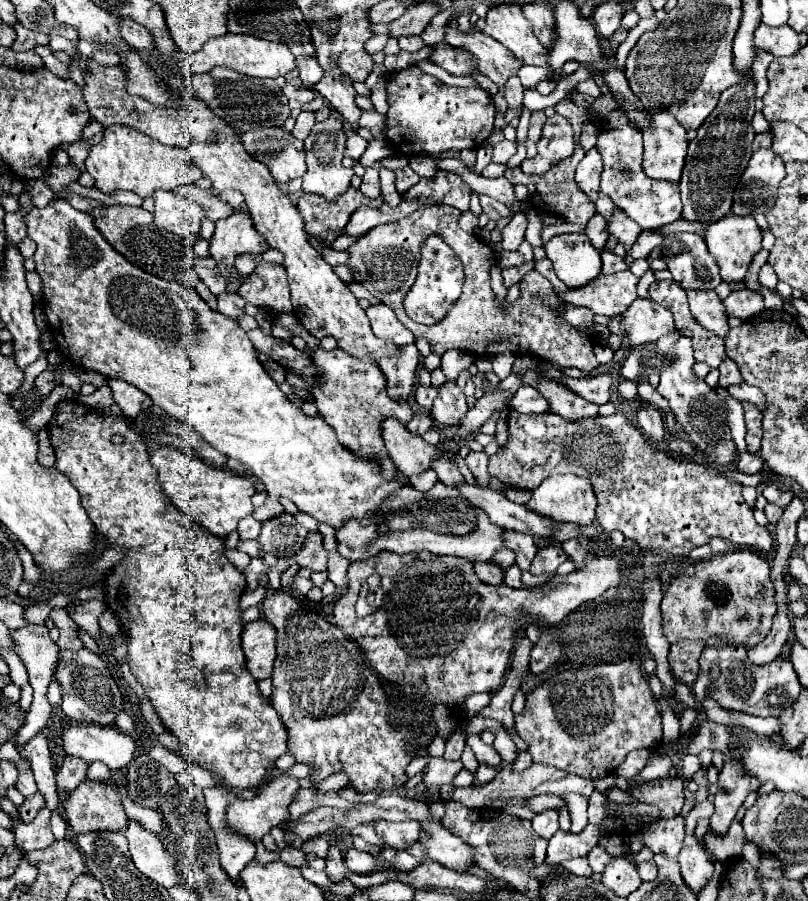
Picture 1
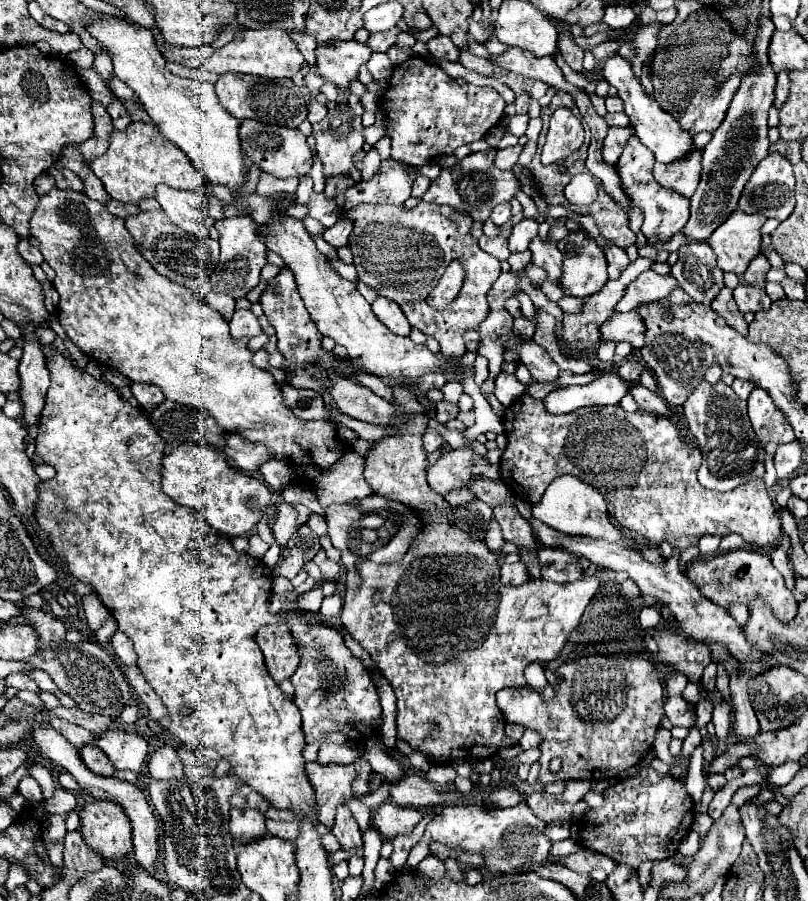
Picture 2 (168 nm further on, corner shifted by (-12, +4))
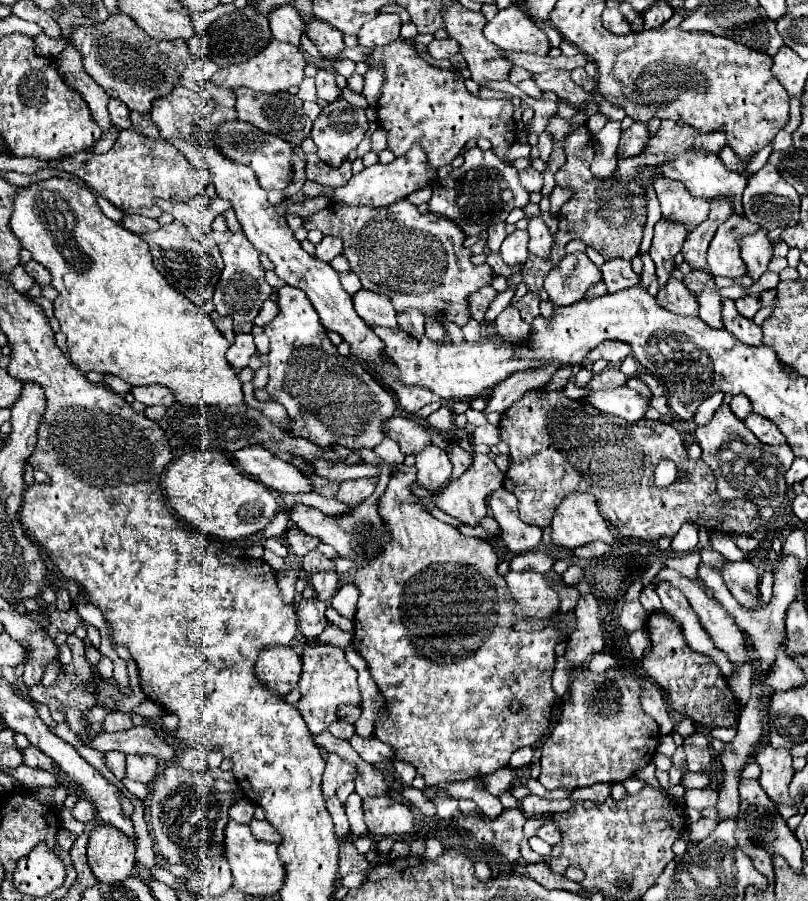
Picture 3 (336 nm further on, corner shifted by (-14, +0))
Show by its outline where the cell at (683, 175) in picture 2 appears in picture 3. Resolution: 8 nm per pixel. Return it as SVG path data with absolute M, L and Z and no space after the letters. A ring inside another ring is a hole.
M658 178L654 182L654 190L660 200L662 218L684 224L688 232L706 220L710 212L710 204L706 204L706 200L694 200L694 196L690 196L690 192L686 192L678 180Z

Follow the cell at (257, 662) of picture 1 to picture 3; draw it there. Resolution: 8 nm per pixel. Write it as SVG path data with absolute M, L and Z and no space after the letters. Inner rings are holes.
M274 646L260 654L260 658L256 660L254 674L266 688L280 696L286 696L296 688L300 680L300 670L302 660L292 648Z

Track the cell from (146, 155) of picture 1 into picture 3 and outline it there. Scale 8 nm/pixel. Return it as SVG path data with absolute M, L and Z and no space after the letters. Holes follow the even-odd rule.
M132 128L120 130L114 148L106 154L78 152L74 156L50 162L50 166L78 176L96 194L112 202L122 212L144 214L152 219L158 219L162 214L161 209L154 203L156 198L172 202L190 200L202 194L210 180L210 174L206 170L194 168L170 142L150 144L150 140L142 140L142 136L138 136L138 132L134 132Z

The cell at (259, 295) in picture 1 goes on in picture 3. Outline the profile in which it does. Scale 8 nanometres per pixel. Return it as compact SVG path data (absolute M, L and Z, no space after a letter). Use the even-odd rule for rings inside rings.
M282 286L278 288L278 296L280 314L264 326L270 338L270 378L266 390L274 402L286 408L292 424L284 432L294 438L308 438L320 448L338 444L352 452L362 448L374 450L386 438L384 422L396 412L394 398L354 356L342 356L342 362L338 362L338 350L328 340L326 328L322 328L318 312L314 312L304 292Z

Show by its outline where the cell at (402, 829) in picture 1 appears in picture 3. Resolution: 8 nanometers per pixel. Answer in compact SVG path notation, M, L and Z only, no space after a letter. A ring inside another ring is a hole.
M390 796L364 798L364 822L370 834L390 836L390 834L408 834L412 832L412 810L408 804L402 804Z

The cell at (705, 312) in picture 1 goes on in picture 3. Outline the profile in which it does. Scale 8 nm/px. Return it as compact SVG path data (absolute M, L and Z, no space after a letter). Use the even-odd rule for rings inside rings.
M732 300L722 302L722 320L724 320L724 328L728 332L732 332L740 342L744 342L748 346L762 346L762 330L760 330L760 326L756 326L748 318L740 316L736 312Z

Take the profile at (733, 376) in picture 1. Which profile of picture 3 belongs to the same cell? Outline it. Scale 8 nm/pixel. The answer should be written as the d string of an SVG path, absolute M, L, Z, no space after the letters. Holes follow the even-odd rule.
M734 396L732 402L730 402L730 410L732 410L732 414L734 414L738 420L744 420L744 418L752 412L750 402L748 402L744 396Z

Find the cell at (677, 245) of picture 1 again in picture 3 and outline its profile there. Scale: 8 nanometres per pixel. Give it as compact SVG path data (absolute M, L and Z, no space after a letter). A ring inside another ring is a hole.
M690 270L684 276L684 282L698 296L700 318L710 328L724 328L724 324L722 324L722 298L718 294L718 286L714 284L710 272Z

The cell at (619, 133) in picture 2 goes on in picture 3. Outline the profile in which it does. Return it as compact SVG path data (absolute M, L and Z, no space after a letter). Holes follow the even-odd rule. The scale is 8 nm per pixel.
M634 122L628 130L622 132L620 136L620 144L618 144L618 156L620 158L630 158L630 156L638 156L646 144L650 140L650 130L648 124L644 122Z

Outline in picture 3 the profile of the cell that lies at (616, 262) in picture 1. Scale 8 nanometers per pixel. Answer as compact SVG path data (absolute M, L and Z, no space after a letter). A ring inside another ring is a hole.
M608 260L602 266L602 278L608 286L608 292L620 292L624 288L632 288L640 282L640 276L632 270L626 260Z

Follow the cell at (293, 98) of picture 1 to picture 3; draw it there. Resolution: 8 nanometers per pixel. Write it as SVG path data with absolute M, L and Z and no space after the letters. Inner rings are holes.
M318 70L318 74L316 74L316 92L318 92L318 98L322 98L326 102L334 102L340 96L340 90L334 82L332 72Z

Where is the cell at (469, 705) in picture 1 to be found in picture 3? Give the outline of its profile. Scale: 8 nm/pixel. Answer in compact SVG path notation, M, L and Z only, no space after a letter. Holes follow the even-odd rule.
M628 668L602 674L576 670L570 696L564 700L560 718L542 746L540 784L548 790L576 790L596 782L626 780L652 762L660 744L660 728L640 704L640 680Z

